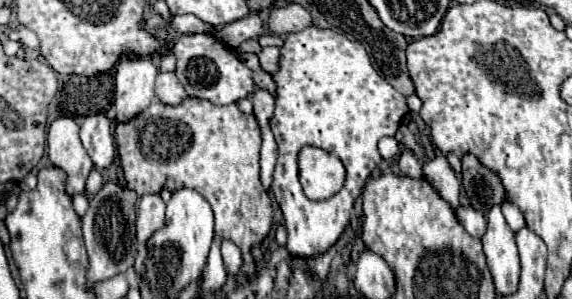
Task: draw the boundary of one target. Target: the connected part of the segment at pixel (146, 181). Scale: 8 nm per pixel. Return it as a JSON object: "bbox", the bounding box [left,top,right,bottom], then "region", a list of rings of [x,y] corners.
{"bbox":[115,98,273,276],"region":[[[187,98],[179,106],[167,106],[167,104],[155,102],[145,112],[135,116],[131,122],[117,124],[115,136],[117,136],[117,150],[121,156],[121,166],[125,172],[127,186],[133,188],[139,196],[159,194],[163,188],[171,192],[179,188],[197,190],[211,204],[215,212],[215,238],[235,242],[243,254],[241,272],[245,276],[253,276],[255,262],[253,262],[251,246],[261,244],[273,224],[271,198],[259,180],[261,134],[259,134],[255,116],[243,114],[237,108],[237,104],[215,106],[199,98]]]}

